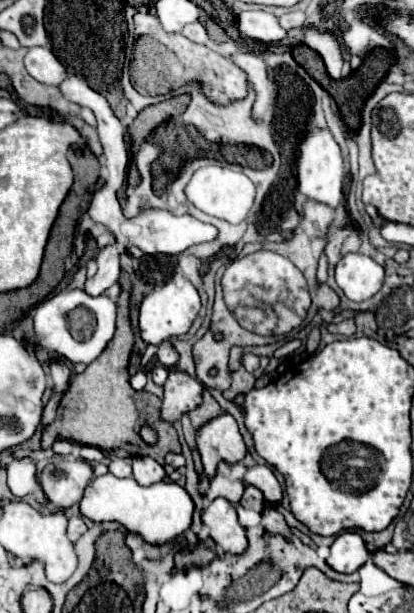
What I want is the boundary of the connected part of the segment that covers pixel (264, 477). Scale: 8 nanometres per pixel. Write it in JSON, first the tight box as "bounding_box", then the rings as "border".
{"bounding_box":[245,466,281,504],"border":[[[253,466],[247,470],[245,474],[245,482],[259,488],[263,492],[263,498],[265,502],[269,504],[277,504],[281,502],[281,486],[279,486],[279,480],[275,478],[273,470],[269,466]]]}

